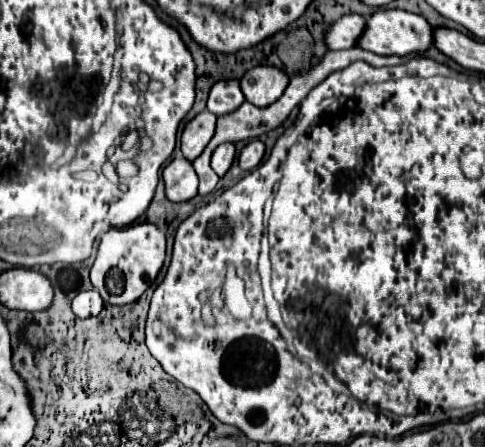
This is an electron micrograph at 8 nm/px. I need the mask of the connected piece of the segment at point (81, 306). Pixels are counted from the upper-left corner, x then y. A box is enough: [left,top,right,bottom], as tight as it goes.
[73,290,103,318]

